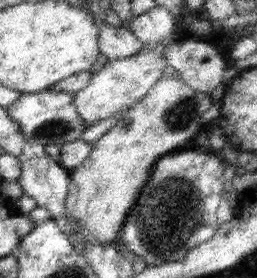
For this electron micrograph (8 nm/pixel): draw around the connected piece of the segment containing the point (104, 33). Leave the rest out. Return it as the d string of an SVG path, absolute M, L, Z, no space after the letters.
M98 22L96 26L98 26L98 48L108 60L136 55L144 47L144 42L136 38L126 27L116 27L108 22Z

